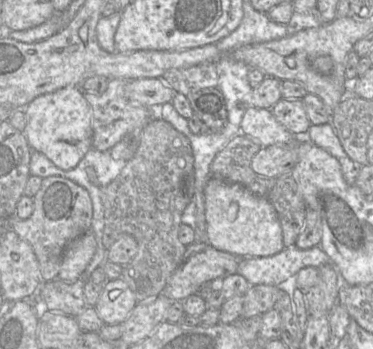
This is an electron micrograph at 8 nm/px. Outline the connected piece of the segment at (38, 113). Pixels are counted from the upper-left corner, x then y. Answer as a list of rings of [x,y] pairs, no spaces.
[[[68,86],[42,94],[24,108],[24,113],[24,134],[30,148],[47,156],[56,167],[62,170],[74,169],[92,148],[92,108],[78,86]]]

